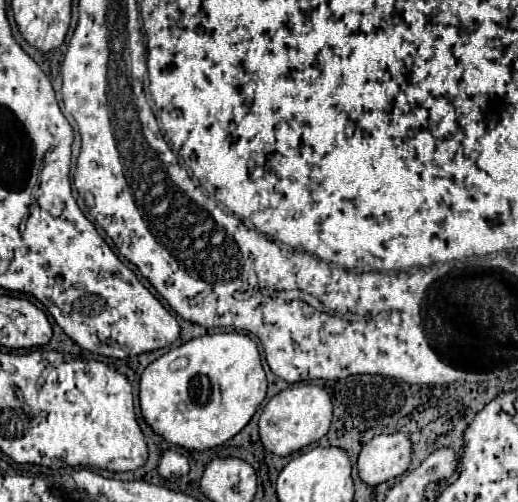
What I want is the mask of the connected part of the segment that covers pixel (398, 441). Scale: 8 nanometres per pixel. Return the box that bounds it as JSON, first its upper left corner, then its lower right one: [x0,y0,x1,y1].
[358,433,412,485]

